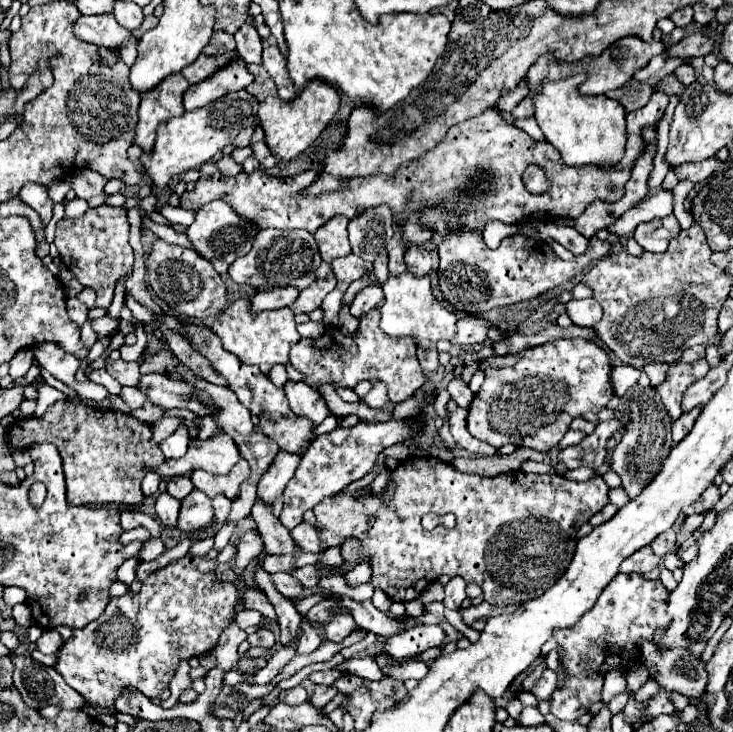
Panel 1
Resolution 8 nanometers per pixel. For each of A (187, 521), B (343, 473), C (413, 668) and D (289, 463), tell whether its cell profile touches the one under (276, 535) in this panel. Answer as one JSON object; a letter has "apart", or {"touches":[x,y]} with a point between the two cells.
{"A":"apart","B":{"touches":[282,524]},"C":"apart","D":{"touches":[263,499]}}

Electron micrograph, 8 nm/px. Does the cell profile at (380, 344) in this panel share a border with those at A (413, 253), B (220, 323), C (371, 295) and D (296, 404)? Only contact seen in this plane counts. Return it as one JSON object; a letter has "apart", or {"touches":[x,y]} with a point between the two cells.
{"A":"apart","B":{"touches":[291,347]},"C":{"touches":[367,312]},"D":{"touches":[309,385]}}

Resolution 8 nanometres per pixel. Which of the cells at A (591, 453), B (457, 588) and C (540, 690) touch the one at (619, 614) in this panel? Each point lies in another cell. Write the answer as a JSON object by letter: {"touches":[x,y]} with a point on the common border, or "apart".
{"A":"apart","B":"apart","C":{"touches":[555,686]}}

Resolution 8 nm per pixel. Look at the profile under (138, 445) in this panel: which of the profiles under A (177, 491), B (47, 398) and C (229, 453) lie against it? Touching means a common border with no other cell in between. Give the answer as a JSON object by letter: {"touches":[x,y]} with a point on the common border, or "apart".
{"A":"apart","B":{"touches":[50,405]},"C":{"touches":[158,465]}}

